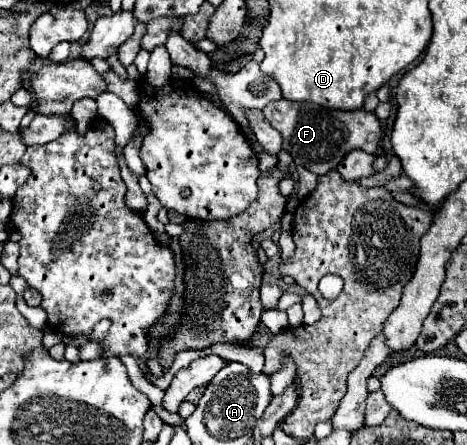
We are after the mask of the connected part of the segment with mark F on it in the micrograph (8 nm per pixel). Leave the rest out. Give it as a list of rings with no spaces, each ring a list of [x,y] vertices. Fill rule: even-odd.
[[[277,100],[263,108],[267,122],[283,136],[283,150],[291,154],[295,166],[303,166],[313,174],[325,174],[339,166],[351,150],[365,150],[377,154],[381,140],[381,124],[373,112],[359,110],[331,110],[313,102]]]

